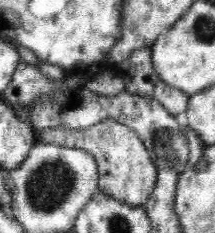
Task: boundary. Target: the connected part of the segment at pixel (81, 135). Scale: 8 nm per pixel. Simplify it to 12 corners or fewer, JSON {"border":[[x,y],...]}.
{"border":[[115,119],[44,128],[37,140],[93,155],[98,190],[142,206],[158,170]]}

